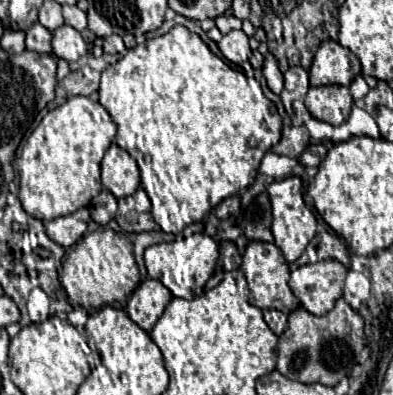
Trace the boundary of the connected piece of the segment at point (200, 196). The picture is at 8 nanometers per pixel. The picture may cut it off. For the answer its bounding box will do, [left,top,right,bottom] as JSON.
[99,25,311,233]

